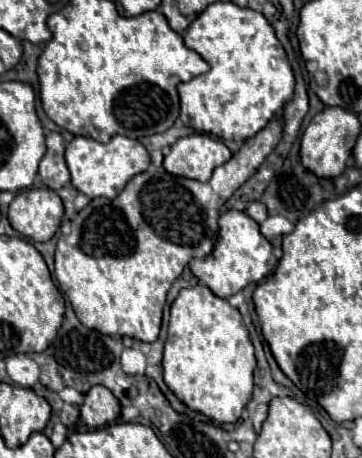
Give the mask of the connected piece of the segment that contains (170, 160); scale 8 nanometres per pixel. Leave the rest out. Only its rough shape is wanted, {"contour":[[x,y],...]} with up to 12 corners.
{"contour":[[215,137],[177,139],[163,159],[171,175],[207,181],[231,151]]}

